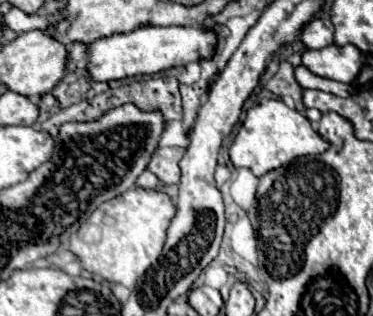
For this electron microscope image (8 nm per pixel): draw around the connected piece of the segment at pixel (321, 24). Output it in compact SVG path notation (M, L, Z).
M314 17L308 25L304 25L298 39L306 45L306 49L322 49L334 43L332 21L328 17Z

